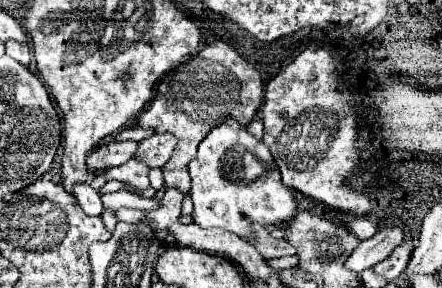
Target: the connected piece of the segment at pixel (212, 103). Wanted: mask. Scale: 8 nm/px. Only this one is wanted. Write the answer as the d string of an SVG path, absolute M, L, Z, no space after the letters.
M213 42L205 46L195 56L187 58L175 70L167 72L159 82L155 100L139 116L139 126L155 128L155 132L169 132L179 142L173 156L161 168L165 184L169 188L179 188L189 192L189 172L187 164L197 154L199 142L227 118L235 118L241 126L247 126L263 100L263 80L261 74L243 60L227 42Z

